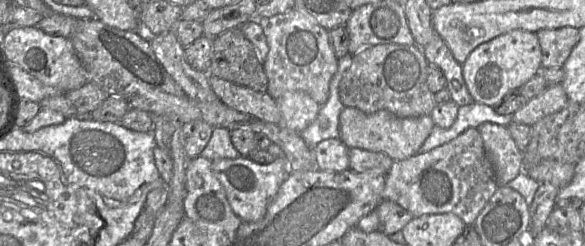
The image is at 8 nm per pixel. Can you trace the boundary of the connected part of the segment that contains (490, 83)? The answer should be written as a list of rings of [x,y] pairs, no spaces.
[[[513,30],[477,46],[462,64],[462,75],[474,102],[493,106],[509,91],[520,89],[542,68],[537,34]]]

